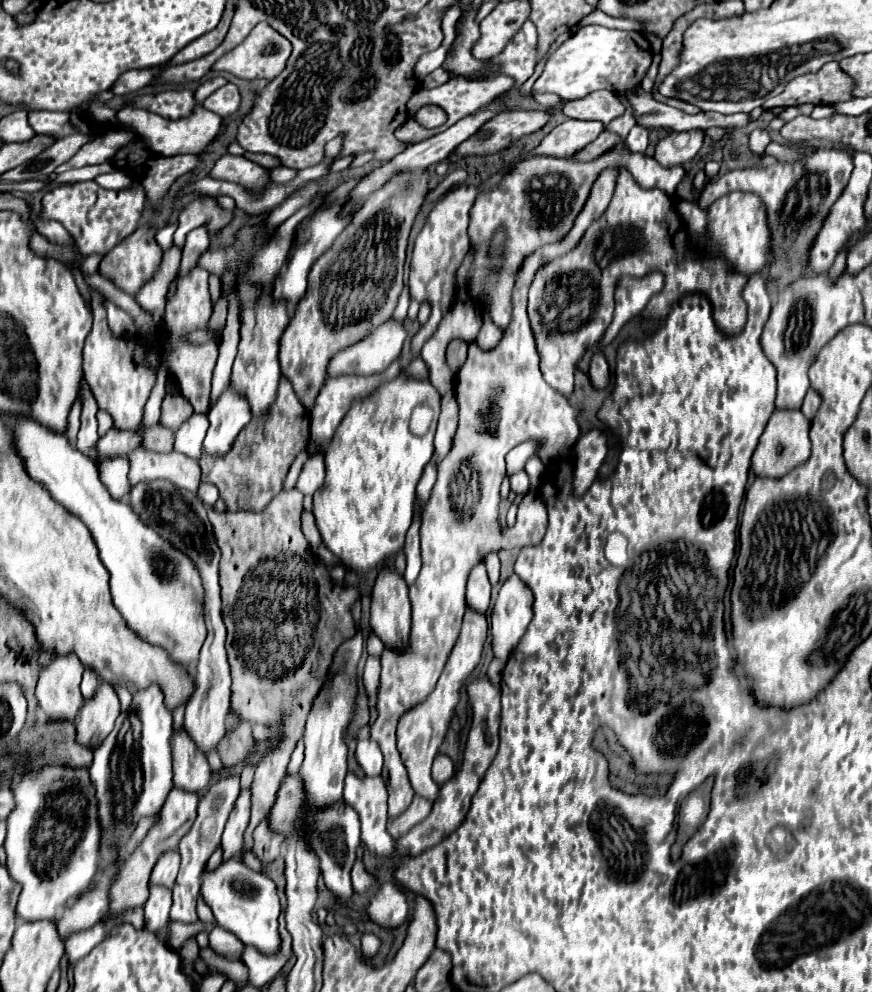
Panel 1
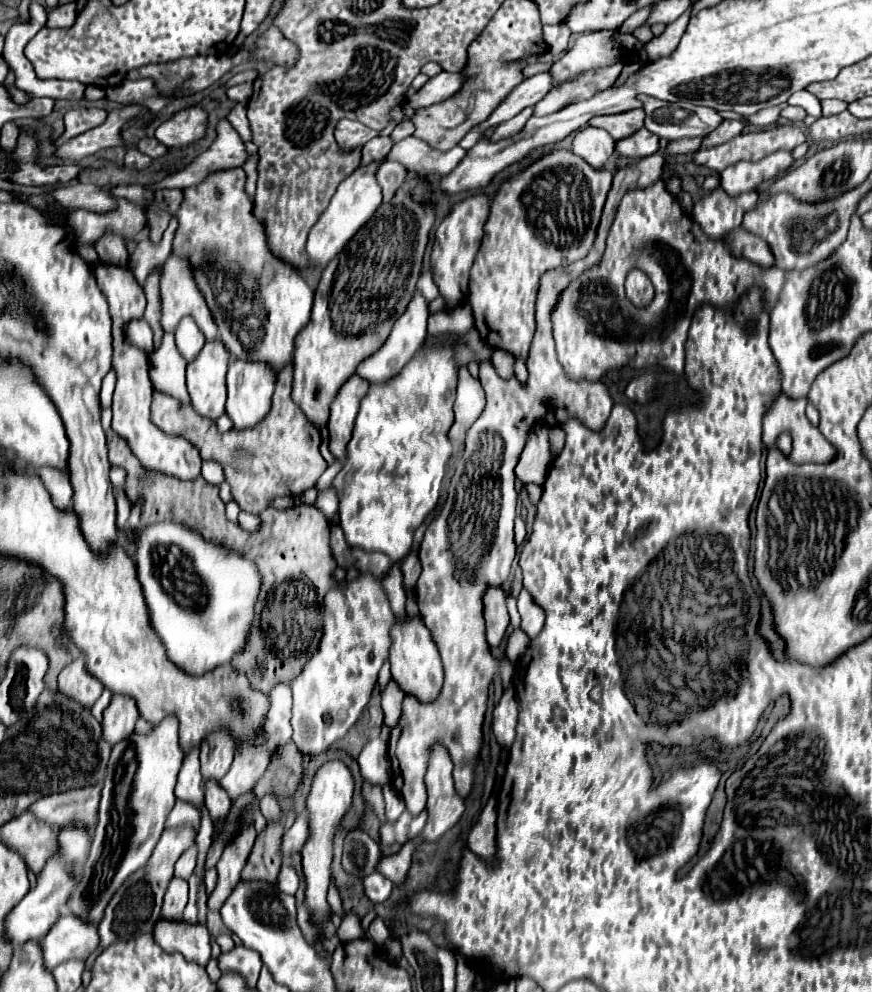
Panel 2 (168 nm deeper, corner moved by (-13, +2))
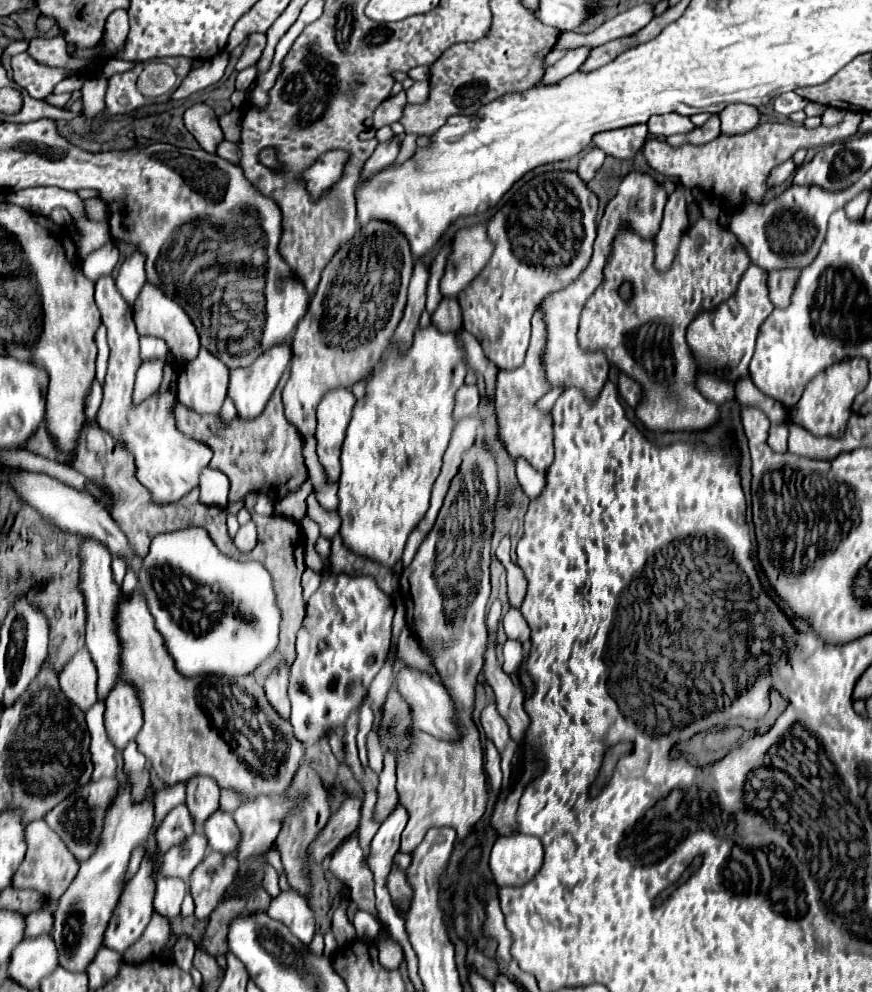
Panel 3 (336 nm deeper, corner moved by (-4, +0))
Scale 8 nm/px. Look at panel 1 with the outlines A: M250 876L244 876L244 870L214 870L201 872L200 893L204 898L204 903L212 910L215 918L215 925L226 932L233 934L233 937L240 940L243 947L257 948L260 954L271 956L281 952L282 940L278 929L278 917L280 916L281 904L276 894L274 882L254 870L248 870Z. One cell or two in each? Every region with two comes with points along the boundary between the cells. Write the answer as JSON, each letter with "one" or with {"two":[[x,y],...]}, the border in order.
{"A":"one"}

